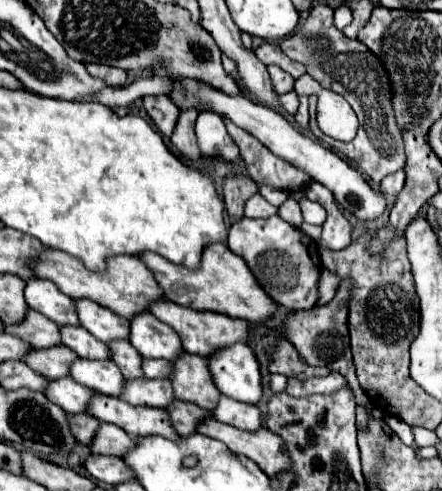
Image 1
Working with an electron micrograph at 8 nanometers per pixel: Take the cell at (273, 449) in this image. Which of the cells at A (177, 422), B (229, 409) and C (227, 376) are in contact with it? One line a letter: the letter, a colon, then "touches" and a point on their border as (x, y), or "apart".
A: touches (200, 422)
B: touches (235, 426)
C: apart

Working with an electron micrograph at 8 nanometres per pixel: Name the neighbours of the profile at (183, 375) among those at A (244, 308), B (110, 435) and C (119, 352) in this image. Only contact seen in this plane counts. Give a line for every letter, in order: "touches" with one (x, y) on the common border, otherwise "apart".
A: apart
B: apart
C: apart

